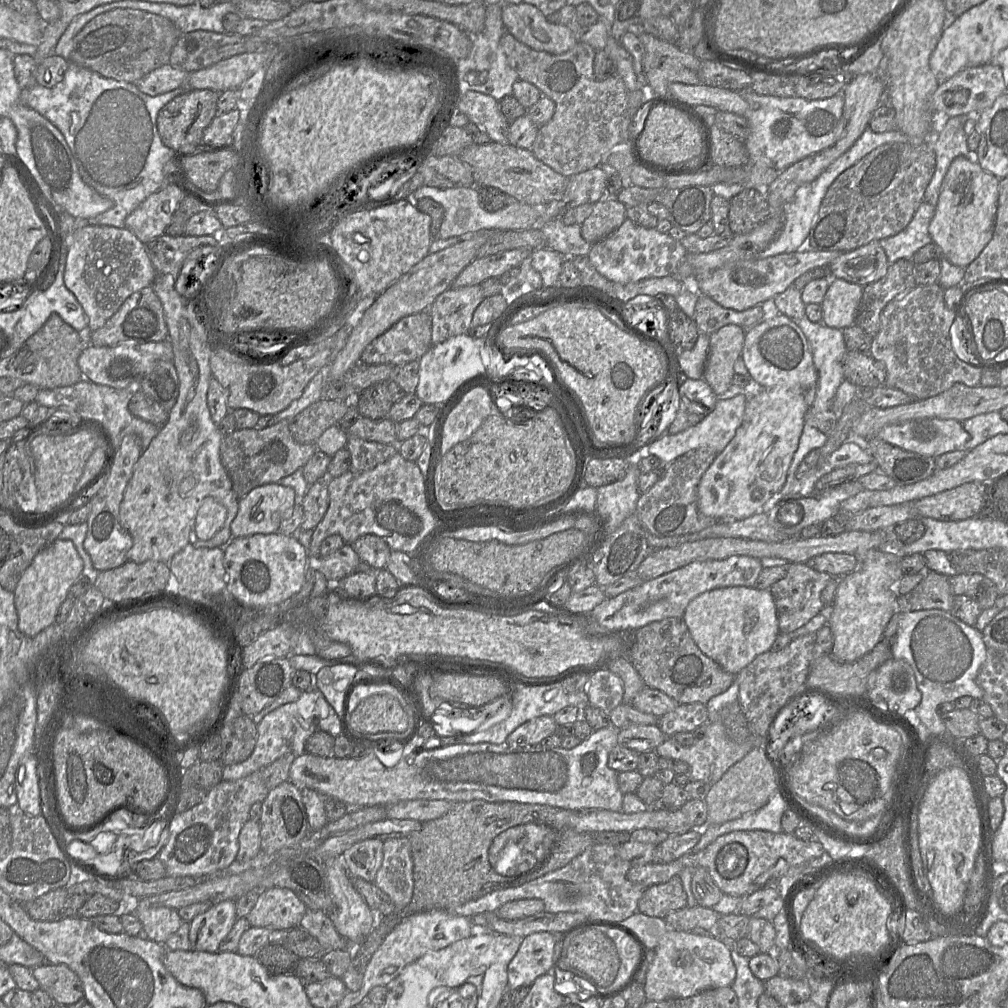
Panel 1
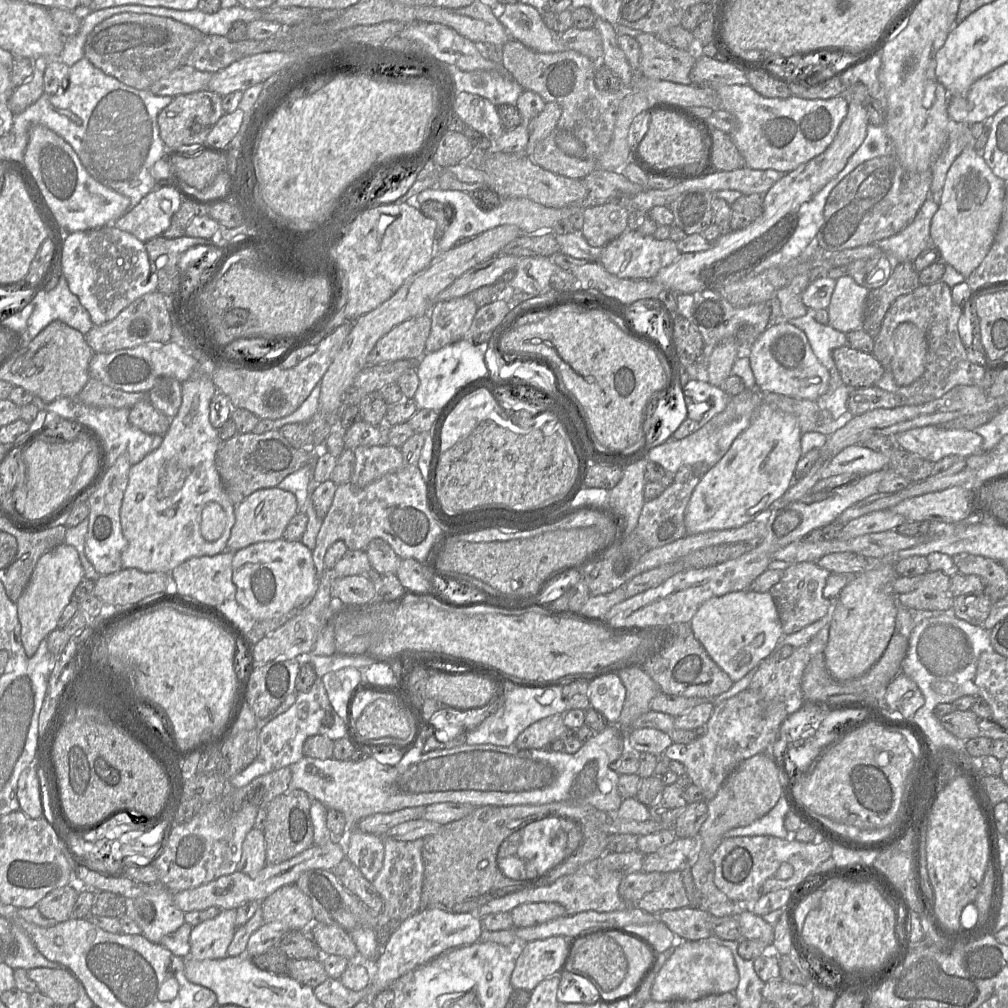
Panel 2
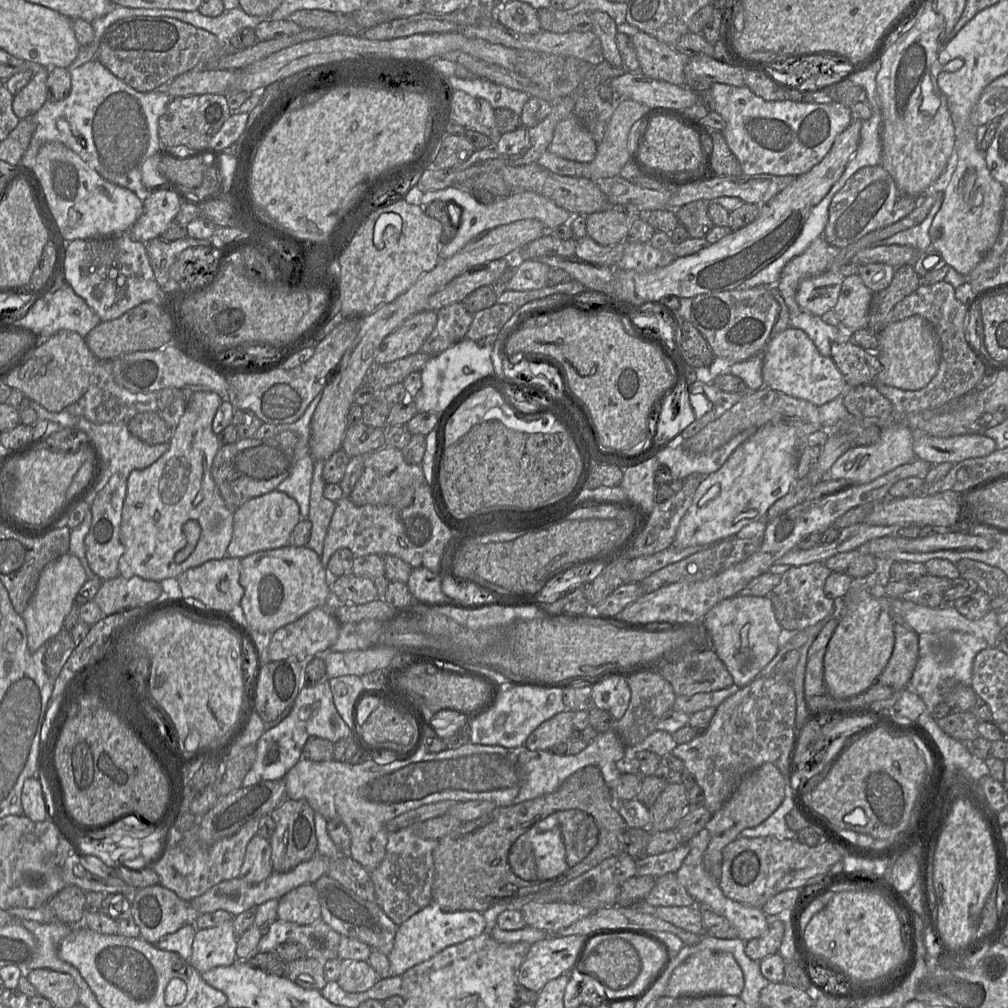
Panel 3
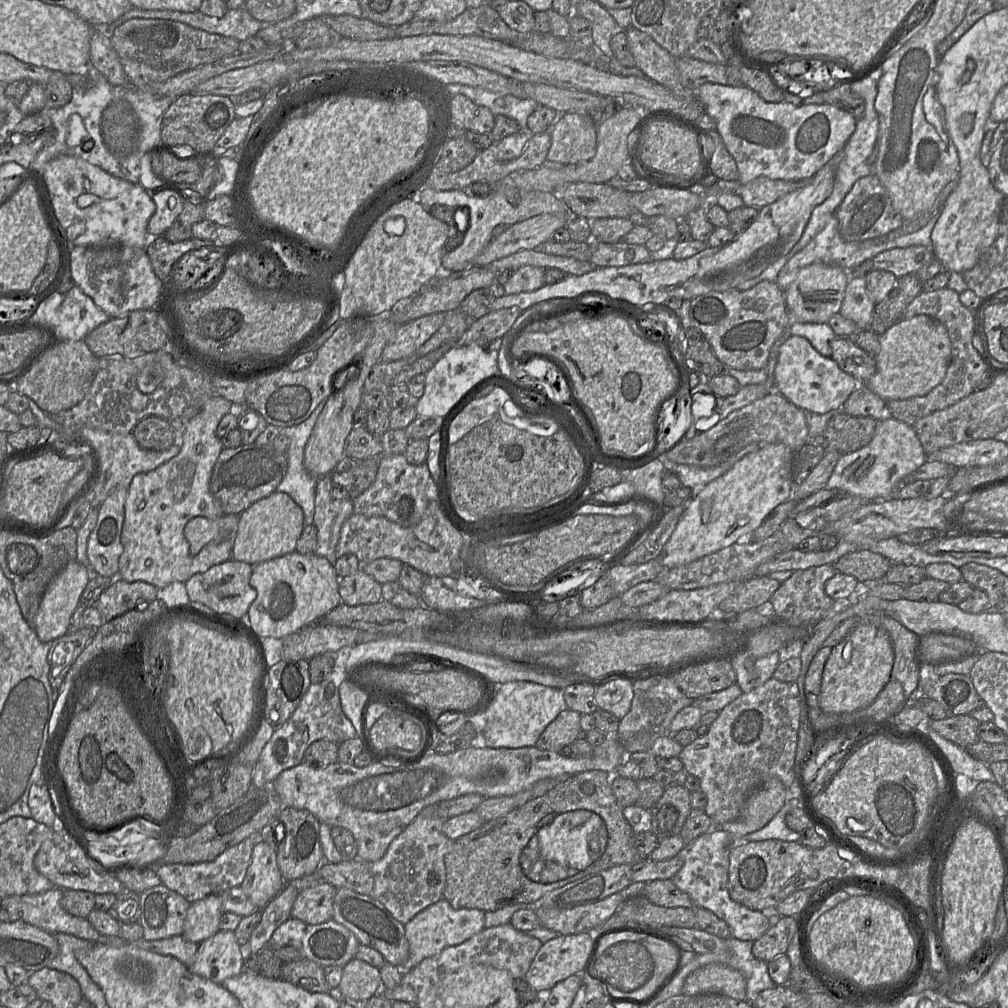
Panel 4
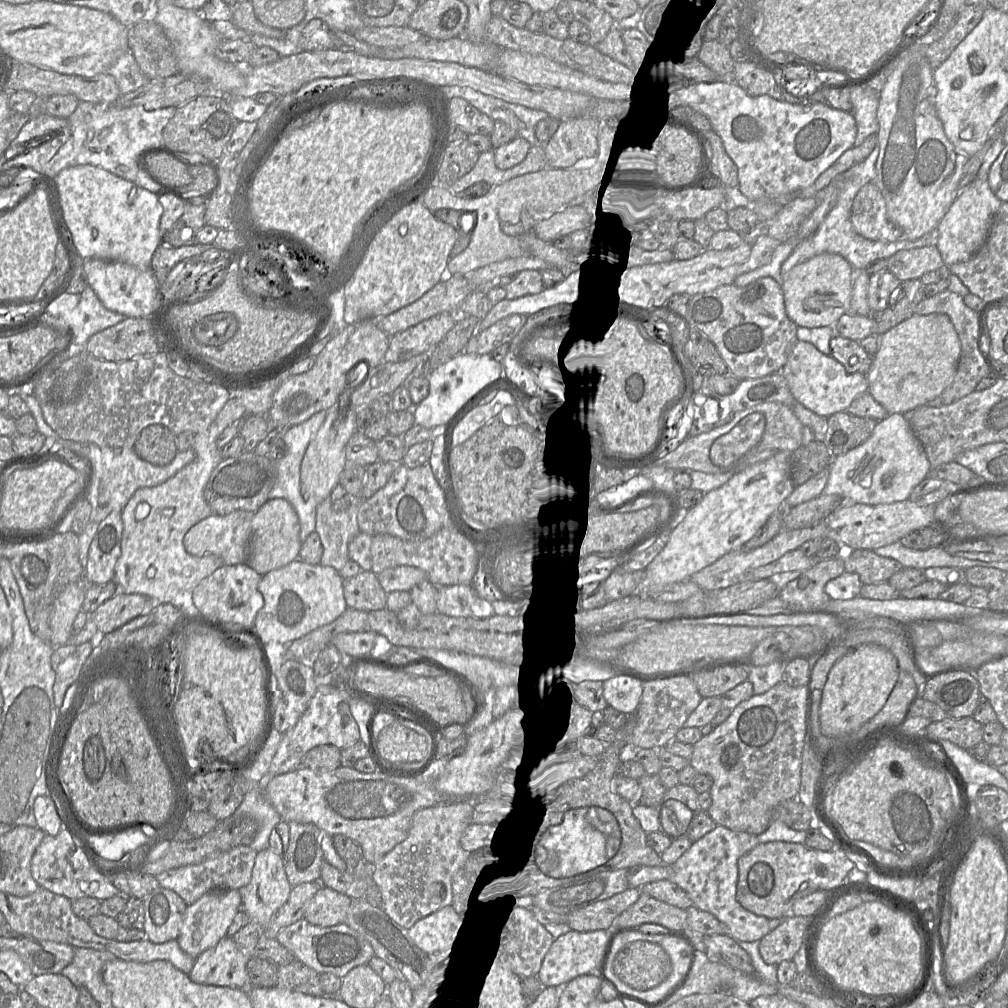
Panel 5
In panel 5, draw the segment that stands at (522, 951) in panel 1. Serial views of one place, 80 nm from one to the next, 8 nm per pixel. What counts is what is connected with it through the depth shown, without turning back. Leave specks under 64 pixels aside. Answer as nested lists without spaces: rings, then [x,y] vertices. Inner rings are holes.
[[[610,929],[591,932],[570,930],[561,935],[552,943],[536,977],[543,984],[544,988],[549,988],[562,987],[578,976],[600,974],[609,949],[617,937],[610,932]]]

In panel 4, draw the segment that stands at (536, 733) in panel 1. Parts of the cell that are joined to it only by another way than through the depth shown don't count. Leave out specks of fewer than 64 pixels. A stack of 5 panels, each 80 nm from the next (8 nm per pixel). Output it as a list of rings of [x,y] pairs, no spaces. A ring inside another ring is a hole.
[[[571,709],[560,712],[541,733],[535,747],[559,752],[578,738],[584,738],[587,732],[581,729],[580,717],[581,713]]]

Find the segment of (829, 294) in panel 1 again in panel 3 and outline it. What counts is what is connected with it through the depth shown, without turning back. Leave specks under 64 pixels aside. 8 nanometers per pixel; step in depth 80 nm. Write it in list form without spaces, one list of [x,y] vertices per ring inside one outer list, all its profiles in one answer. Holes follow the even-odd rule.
[[[850,275],[843,279],[833,310],[848,333],[867,328],[872,294],[859,275]]]

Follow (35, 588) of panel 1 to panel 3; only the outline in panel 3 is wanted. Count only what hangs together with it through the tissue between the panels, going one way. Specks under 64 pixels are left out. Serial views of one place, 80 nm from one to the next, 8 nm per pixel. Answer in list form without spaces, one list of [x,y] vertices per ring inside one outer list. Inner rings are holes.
[[[70,552],[44,567],[34,594],[21,615],[26,626],[27,647],[31,653],[36,652],[44,643],[49,643],[61,631],[65,617],[70,612],[79,590],[87,580],[80,560]]]

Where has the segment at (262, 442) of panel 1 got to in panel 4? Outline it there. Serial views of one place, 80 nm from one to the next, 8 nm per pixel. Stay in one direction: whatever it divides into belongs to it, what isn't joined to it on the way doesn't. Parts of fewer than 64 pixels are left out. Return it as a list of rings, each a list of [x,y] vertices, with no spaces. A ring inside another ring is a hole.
[[[242,444],[235,448],[223,448],[212,471],[210,491],[220,503],[224,514],[240,515],[256,501],[276,491],[288,467],[285,452],[279,452],[273,444]]]

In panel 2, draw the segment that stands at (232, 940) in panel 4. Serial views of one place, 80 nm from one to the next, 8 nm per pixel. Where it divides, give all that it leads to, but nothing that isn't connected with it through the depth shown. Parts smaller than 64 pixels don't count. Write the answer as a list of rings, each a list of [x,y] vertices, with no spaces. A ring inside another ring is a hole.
[[[220,909],[216,917],[193,926],[190,957],[196,960],[226,957],[236,929],[235,919],[235,909]]]

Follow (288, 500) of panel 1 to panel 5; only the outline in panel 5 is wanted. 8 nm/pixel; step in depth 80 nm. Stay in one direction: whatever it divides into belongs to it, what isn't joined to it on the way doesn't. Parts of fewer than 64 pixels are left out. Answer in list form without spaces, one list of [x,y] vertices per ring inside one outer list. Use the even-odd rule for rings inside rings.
[[[283,498],[268,499],[251,522],[249,558],[247,564],[260,575],[279,569],[297,559],[301,547],[300,522],[294,507]]]

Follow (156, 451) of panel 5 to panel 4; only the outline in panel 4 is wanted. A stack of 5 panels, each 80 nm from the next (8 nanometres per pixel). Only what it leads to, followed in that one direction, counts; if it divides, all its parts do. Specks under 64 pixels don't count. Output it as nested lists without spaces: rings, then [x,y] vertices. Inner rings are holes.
[[[159,416],[143,418],[132,434],[139,446],[146,450],[165,451],[174,444],[174,430],[170,422]]]

